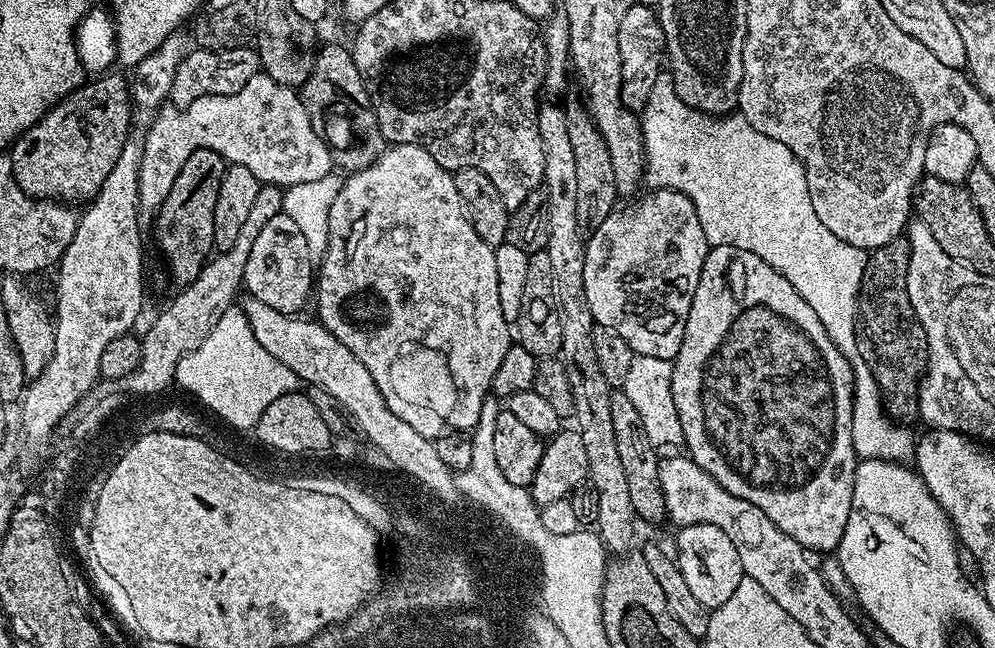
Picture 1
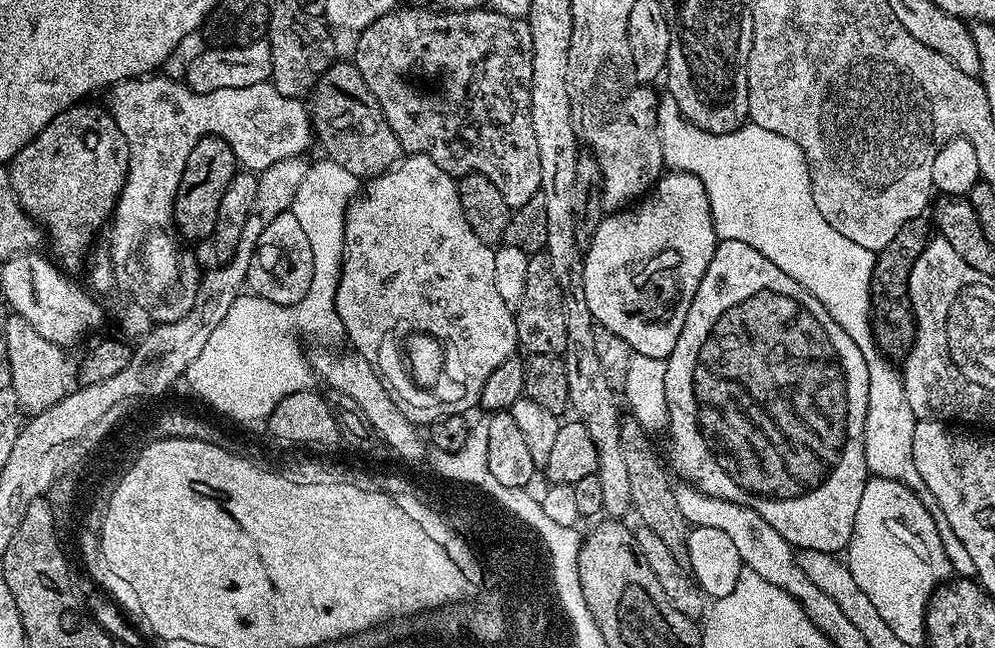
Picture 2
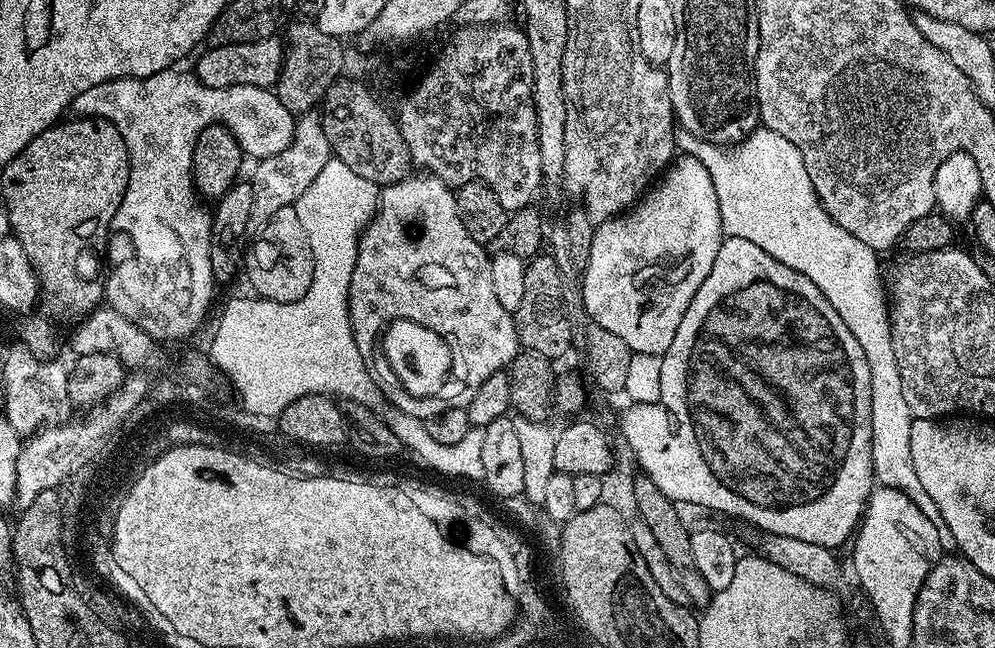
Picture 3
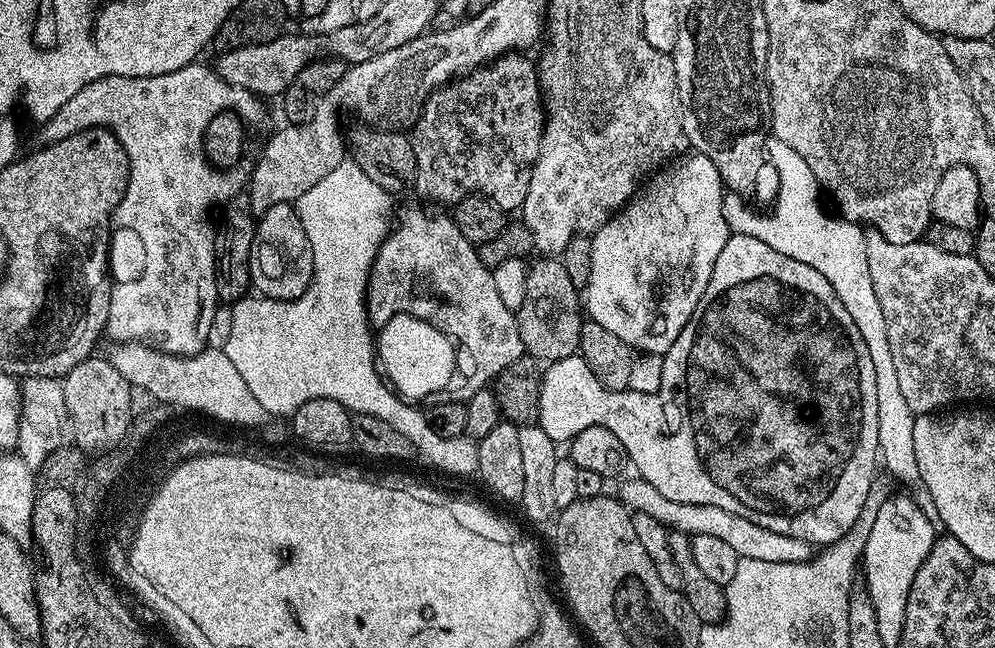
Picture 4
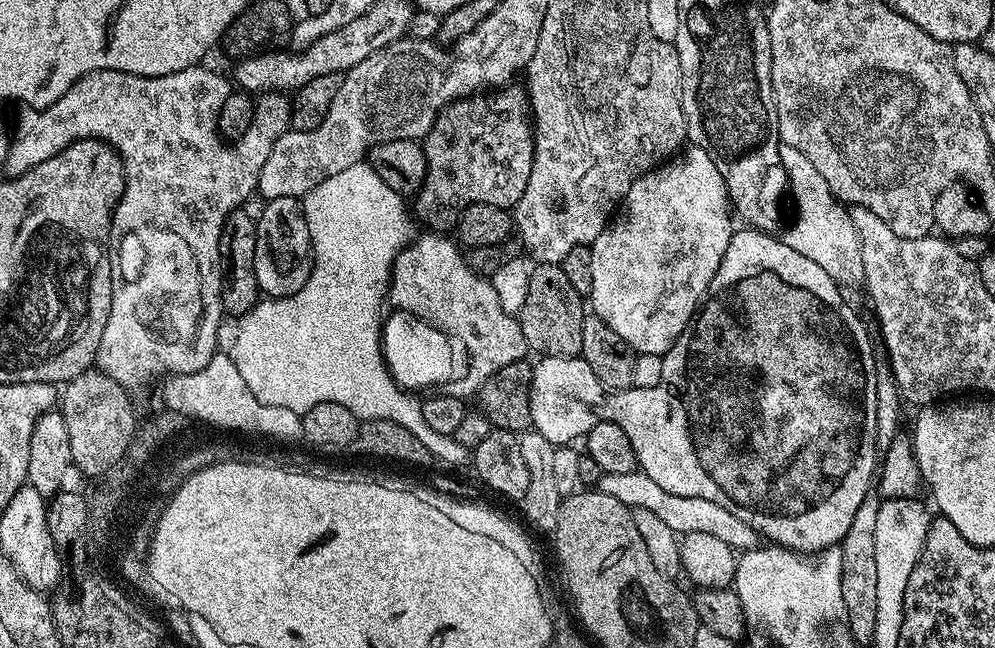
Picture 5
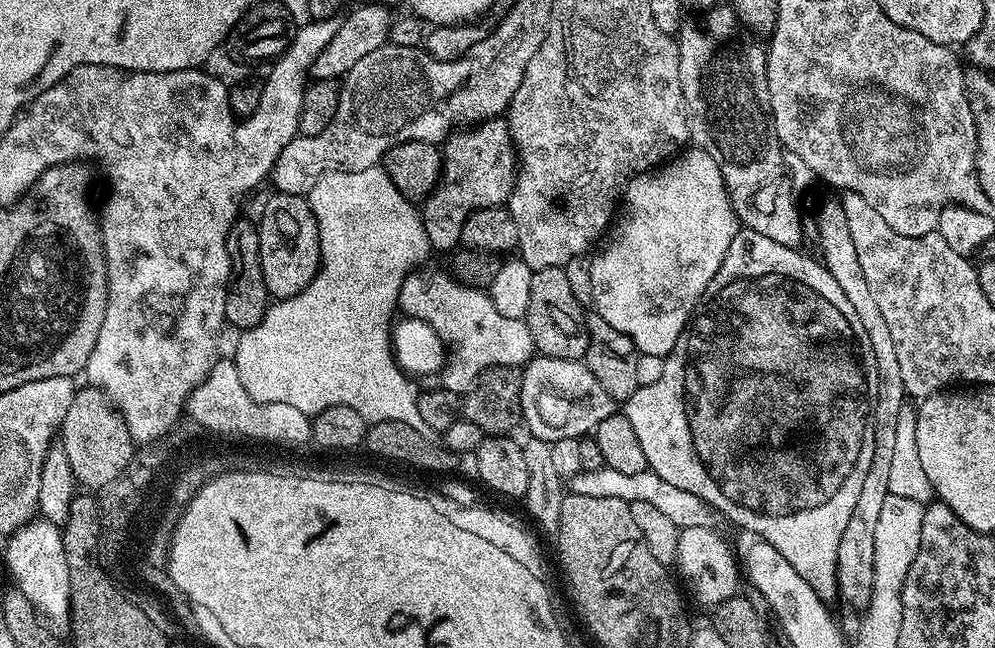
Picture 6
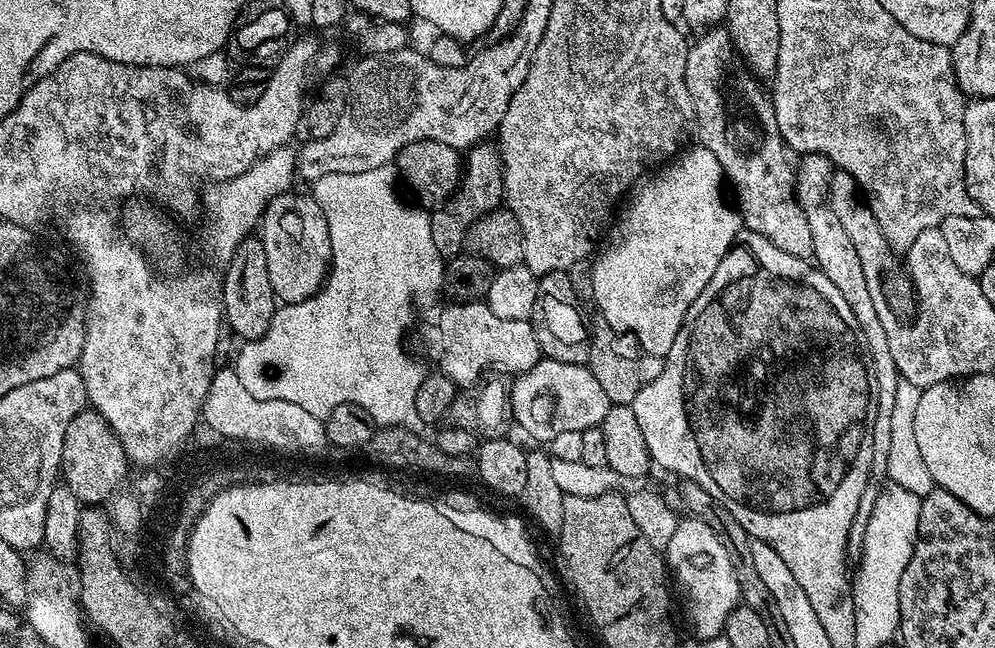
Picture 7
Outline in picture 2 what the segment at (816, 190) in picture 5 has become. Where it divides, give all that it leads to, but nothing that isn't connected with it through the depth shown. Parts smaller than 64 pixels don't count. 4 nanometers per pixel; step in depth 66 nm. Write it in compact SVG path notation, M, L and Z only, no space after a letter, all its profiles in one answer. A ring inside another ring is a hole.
M671 98L659 101L656 109L656 129L660 132L660 145L664 155L664 163L673 172L689 172L694 174L702 182L702 186L708 195L710 214L714 222L714 230L720 240L733 240L742 242L758 254L762 254L782 274L790 274L794 282L798 282L850 334L854 346L862 350L867 362L868 392L867 392L867 418L864 427L864 453L869 473L873 477L884 477L887 480L902 481L919 499L927 512L934 520L934 526L938 529L938 536L942 541L942 548L946 558L951 564L953 573L959 579L977 579L977 567L974 558L971 557L966 546L959 541L957 534L950 527L946 514L938 506L934 494L930 494L929 487L918 473L918 466L914 465L913 438L914 426L917 418L910 404L906 402L903 377L899 371L891 368L891 362L879 349L872 331L872 306L871 306L871 276L874 270L877 253L866 250L866 246L858 246L858 242L850 242L818 214L818 206L814 206L814 194L810 182L810 170L802 150L790 138L782 138L774 130L762 130L762 126L751 122L745 122L740 128L732 132L714 134L694 126L678 110L678 106Z

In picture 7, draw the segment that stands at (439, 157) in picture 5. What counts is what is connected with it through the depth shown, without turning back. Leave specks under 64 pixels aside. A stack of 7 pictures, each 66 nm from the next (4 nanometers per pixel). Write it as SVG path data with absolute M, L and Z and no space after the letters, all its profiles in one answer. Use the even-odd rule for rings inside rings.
M481 142L470 149L462 160L460 185L455 192L429 215L430 234L434 237L434 247L445 258L459 256L464 251L466 234L478 218L501 207L504 198L504 171L500 161L500 149L495 143Z

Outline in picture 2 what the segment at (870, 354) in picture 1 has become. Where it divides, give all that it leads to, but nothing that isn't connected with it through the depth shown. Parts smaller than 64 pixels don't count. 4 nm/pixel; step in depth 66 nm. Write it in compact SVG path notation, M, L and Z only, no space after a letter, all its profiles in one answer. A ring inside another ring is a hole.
M915 216L914 219L908 219L876 255L871 276L872 331L879 349L885 355L901 355L915 340L915 316L908 298L909 274L931 240L933 232L929 217Z

